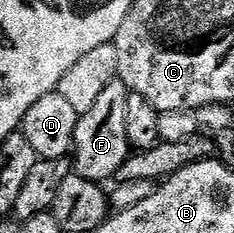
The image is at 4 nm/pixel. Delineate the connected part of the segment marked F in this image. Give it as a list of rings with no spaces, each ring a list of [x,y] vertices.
[[[122,81],[106,84],[106,89],[98,96],[94,108],[80,115],[76,125],[74,170],[81,178],[101,184],[107,183],[107,178],[115,179],[118,168],[122,168],[122,164],[128,159],[132,150],[126,126],[126,112],[130,109],[129,93],[126,84]]]

